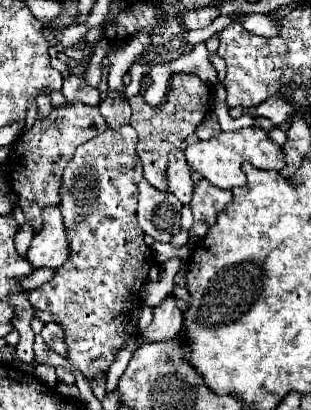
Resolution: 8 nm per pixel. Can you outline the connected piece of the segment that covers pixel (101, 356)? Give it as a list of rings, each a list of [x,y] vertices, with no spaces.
[[[130,126],[118,130],[106,130],[96,138],[82,144],[74,158],[68,162],[62,174],[60,186],[60,210],[64,216],[64,226],[68,234],[70,256],[62,264],[48,284],[28,292],[28,300],[36,310],[46,310],[58,316],[58,324],[66,332],[68,360],[82,370],[90,382],[96,372],[106,372],[112,364],[116,348],[122,348],[138,332],[138,316],[142,310],[140,290],[148,278],[152,264],[156,264],[152,250],[144,244],[144,232],[136,220],[136,200],[138,182],[142,178],[142,162],[136,156],[136,132]]]

